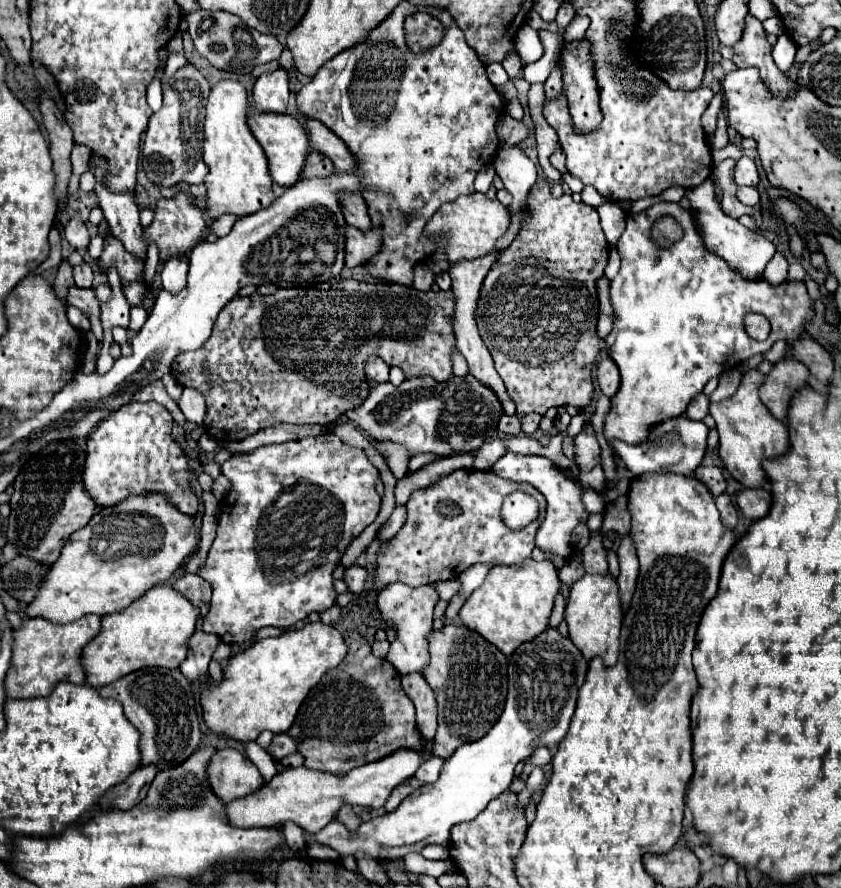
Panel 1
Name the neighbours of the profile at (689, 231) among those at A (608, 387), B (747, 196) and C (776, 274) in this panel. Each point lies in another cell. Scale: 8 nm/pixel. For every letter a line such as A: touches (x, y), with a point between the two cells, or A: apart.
A: touches (618, 371)
B: apart
C: touches (770, 284)

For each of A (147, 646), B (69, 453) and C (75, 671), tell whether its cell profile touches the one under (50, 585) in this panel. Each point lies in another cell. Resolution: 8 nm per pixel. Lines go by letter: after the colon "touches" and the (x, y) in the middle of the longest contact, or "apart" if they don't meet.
A: touches (134, 600)
B: touches (72, 533)
C: touches (69, 621)

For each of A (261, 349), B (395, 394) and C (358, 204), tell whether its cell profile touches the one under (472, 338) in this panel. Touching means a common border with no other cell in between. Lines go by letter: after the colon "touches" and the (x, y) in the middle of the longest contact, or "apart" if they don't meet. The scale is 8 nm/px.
A: touches (451, 319)
B: touches (490, 389)
C: apart

